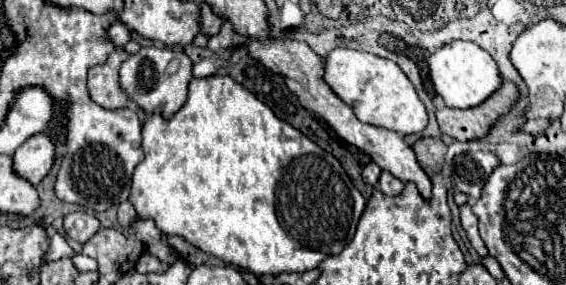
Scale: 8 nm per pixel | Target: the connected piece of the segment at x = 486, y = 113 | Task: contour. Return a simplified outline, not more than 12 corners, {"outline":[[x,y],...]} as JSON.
{"outline":[[513,81],[471,109],[437,111],[445,135],[469,143],[485,137],[517,103]]}

